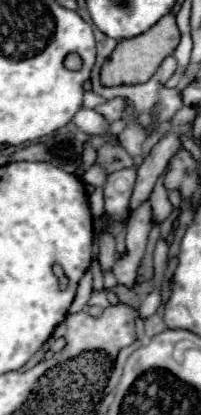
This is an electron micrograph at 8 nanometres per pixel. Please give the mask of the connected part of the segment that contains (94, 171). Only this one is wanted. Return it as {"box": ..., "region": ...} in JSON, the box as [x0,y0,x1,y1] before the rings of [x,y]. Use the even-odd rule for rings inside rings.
{"box":[84,165,106,185],"region":[[[94,165],[94,167],[90,167],[86,173],[84,173],[84,183],[90,183],[90,185],[104,185],[104,181],[106,181],[106,173],[104,173],[104,169],[102,167],[98,167],[98,165]]]}

